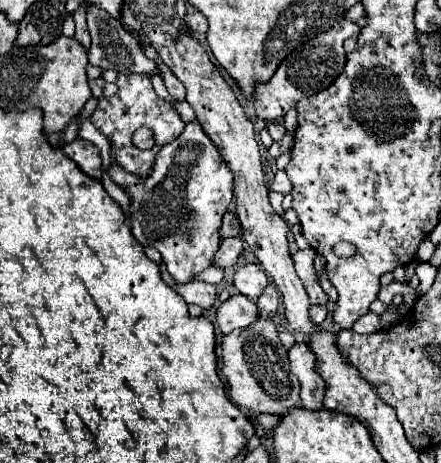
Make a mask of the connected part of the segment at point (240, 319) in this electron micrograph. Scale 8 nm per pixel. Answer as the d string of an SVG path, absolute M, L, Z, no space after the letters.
M233 295L217 309L217 325L223 333L231 333L233 329L245 329L259 317L259 309L255 301L249 301L245 295Z

